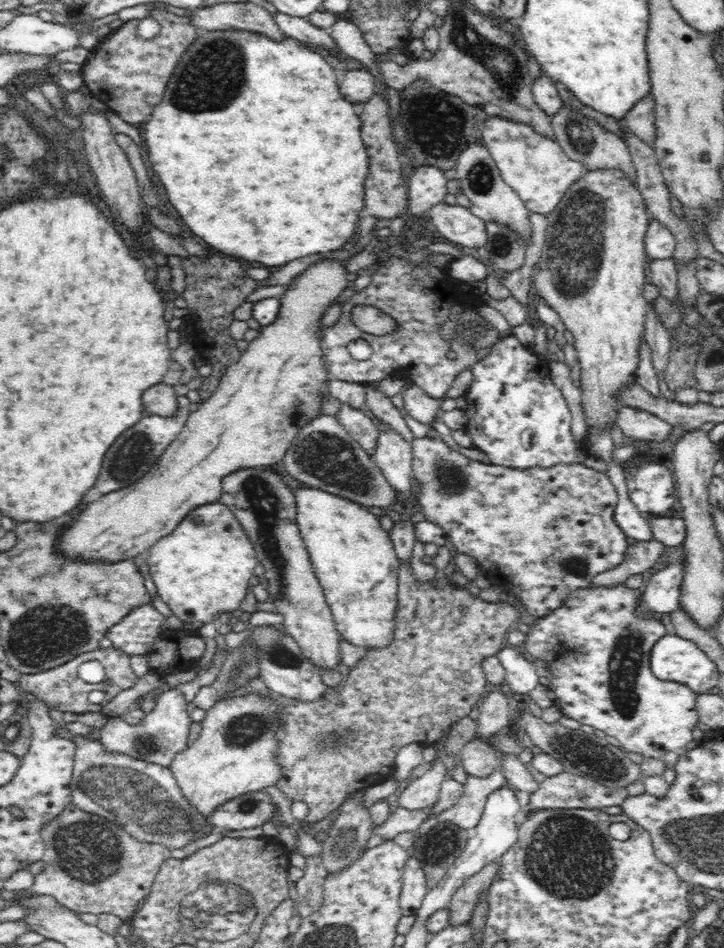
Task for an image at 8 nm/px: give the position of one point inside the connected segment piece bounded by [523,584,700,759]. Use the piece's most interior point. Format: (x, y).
(597, 649)

